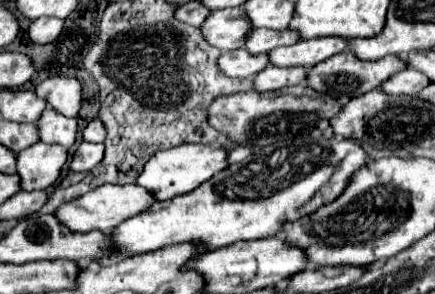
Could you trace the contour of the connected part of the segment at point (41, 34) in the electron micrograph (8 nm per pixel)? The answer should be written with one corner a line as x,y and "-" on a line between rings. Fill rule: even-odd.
41,17
41,19
35,19
29,25
29,37
31,37
33,43
39,43
39,45
53,43
53,41
59,39
63,27
65,27
65,21
63,19
57,19
57,17

